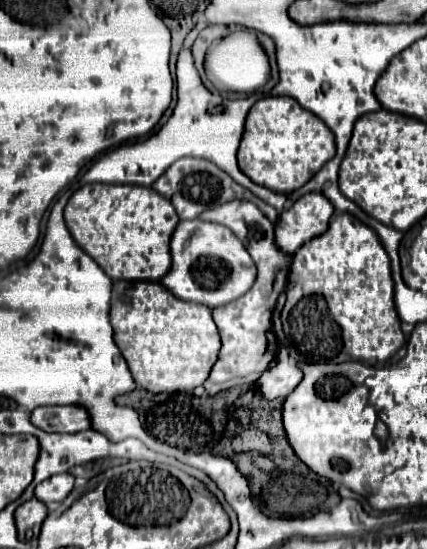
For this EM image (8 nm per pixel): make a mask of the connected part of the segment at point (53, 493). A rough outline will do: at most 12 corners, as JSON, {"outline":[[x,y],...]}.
{"outline":[[68,472],[38,484],[36,498],[44,504],[62,502],[74,486]]}

